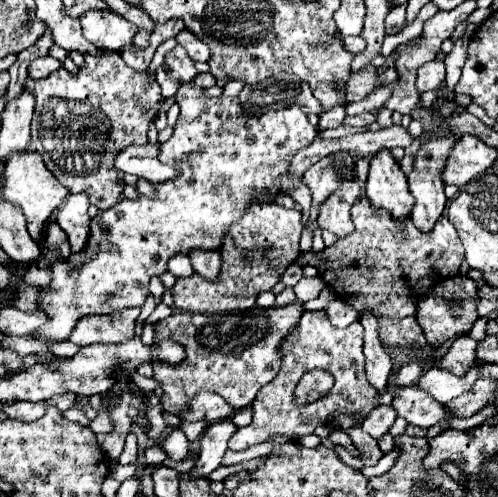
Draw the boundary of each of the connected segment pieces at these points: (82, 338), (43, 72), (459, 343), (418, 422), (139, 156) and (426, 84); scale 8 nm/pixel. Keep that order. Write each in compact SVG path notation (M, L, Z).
M128 308L112 314L86 316L74 328L70 342L78 346L90 346L96 342L102 344L120 344L128 338L134 338L134 326L140 316L140 308Z
M44 56L44 58L34 58L28 66L28 76L34 78L34 80L40 80L40 78L46 78L50 76L52 72L56 72L62 64L52 58L52 56Z
M460 336L452 342L448 352L440 360L440 368L450 370L456 376L464 376L472 366L478 366L476 362L476 346L478 342L470 336Z
M418 386L400 388L392 402L392 408L398 412L398 416L408 420L408 424L414 424L420 428L430 428L440 420L452 418L442 404L432 400L432 396L422 392Z
M128 146L114 160L114 168L124 174L134 174L148 182L166 182L176 176L176 170L158 160L158 146Z
M432 60L424 66L418 68L418 78L416 78L416 88L420 92L426 90L436 90L438 86L442 86L444 82L444 62L440 60Z

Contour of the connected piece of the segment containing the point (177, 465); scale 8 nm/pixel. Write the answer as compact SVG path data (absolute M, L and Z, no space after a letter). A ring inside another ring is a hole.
M167 458L159 464L159 466L168 466L170 468L176 469L179 473L189 473L190 470L195 466L195 460L193 459L185 459L183 461L175 462Z

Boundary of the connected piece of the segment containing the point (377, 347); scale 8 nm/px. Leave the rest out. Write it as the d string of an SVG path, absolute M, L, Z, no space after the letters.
M368 314L368 316L360 318L360 324L364 326L364 356L366 356L368 380L380 394L384 394L394 364L392 364L390 356L384 352L384 346L378 338L376 320Z

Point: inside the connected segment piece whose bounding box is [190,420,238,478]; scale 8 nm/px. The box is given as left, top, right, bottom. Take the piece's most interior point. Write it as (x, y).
(214, 442)

